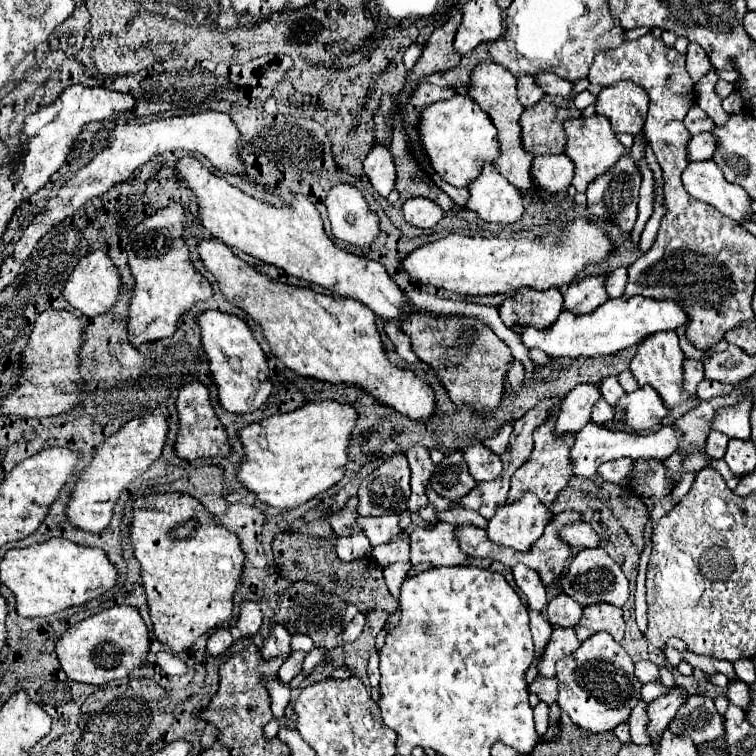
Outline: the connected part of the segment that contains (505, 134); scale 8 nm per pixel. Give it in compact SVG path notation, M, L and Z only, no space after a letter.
M481 62L473 68L469 76L469 98L475 104L479 104L483 112L487 112L487 116L497 128L501 154L495 160L495 166L513 186L517 186L521 192L527 192L527 188L531 188L529 166L533 156L527 156L527 152L523 152L523 146L519 144L519 116L523 112L523 106L519 104L515 92L517 92L517 78L497 62Z

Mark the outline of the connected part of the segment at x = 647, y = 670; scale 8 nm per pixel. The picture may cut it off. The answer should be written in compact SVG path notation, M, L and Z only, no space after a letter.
M639 660L639 662L635 662L635 676L637 676L643 684L655 682L657 676L659 676L659 668L657 668L653 662L649 662L649 660Z

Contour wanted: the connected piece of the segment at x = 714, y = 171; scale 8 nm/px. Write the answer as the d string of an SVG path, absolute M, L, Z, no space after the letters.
M713 160L689 162L681 174L681 180L683 188L693 198L715 206L723 216L729 216L735 222L753 214L749 194L743 188L729 184Z

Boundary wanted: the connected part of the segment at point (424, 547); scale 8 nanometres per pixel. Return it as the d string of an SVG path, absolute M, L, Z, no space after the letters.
M437 522L433 526L421 526L415 528L411 532L411 564L433 564L433 566L459 566L467 554L459 550L459 546L455 544L455 526L447 524L447 522Z

